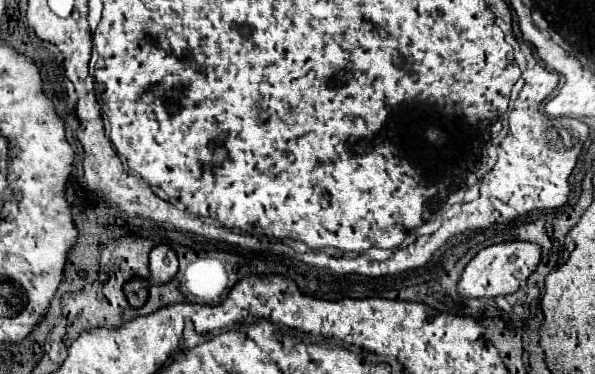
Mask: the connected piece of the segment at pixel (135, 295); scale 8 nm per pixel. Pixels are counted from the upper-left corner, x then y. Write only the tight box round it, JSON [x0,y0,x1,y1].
[124,277,148,307]

